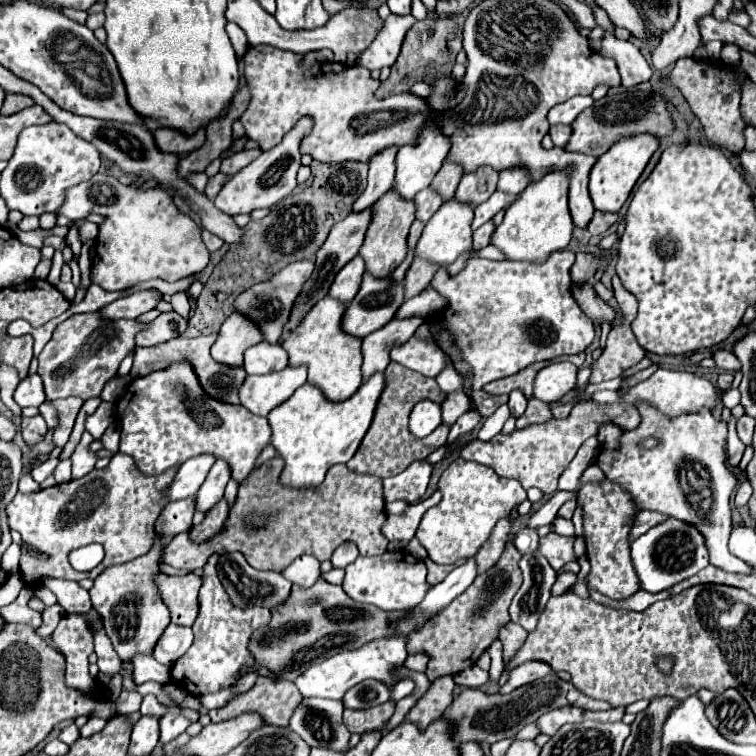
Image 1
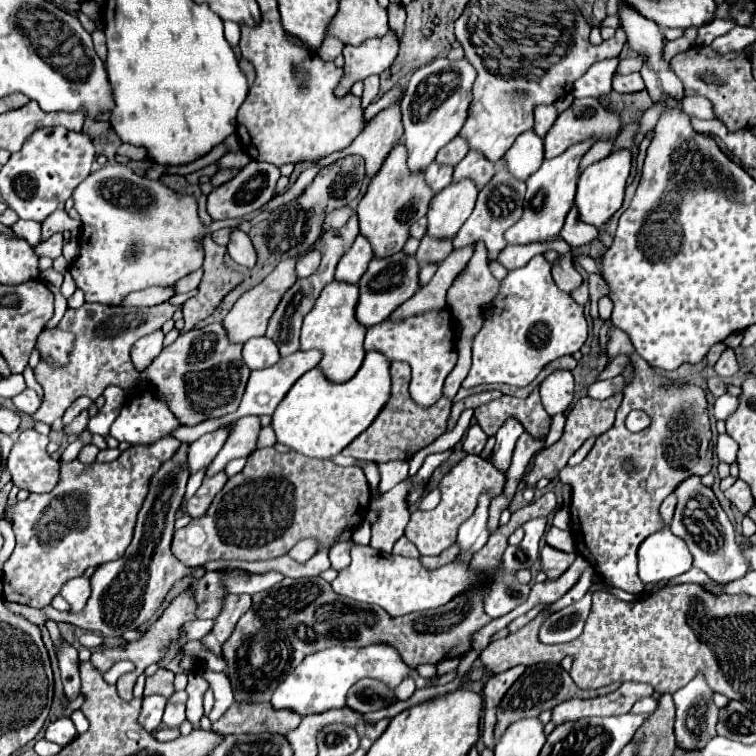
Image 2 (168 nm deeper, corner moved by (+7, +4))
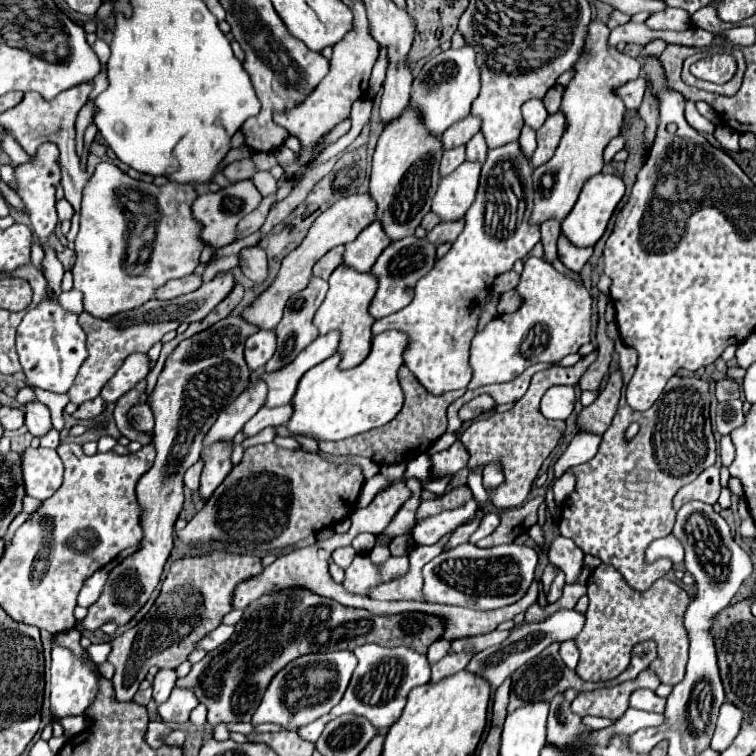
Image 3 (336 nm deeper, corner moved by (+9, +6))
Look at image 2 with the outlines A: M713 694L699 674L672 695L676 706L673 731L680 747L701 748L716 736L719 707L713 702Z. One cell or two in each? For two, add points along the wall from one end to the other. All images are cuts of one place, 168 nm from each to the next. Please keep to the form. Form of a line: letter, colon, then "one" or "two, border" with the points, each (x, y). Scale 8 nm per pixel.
A: one

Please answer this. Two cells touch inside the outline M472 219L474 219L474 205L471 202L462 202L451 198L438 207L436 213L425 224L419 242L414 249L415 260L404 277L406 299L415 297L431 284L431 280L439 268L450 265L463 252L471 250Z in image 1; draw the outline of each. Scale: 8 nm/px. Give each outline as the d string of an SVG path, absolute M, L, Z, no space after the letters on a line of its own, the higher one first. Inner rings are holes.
M455 198L444 201L433 214L429 221L426 222L422 231L419 242L417 242L414 254L416 257L426 259L428 262L434 262L441 266L447 266L462 255L463 252L471 250L472 244L472 219L474 219L474 205L471 202L462 202Z
M416 257L404 277L404 295L406 299L418 295L431 284L433 276L441 268L440 264L428 262L426 259Z

